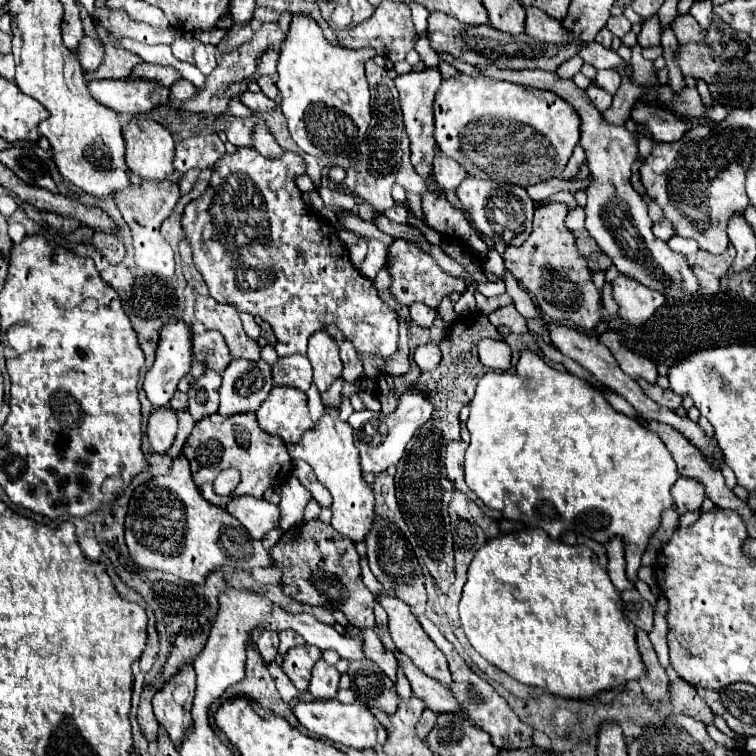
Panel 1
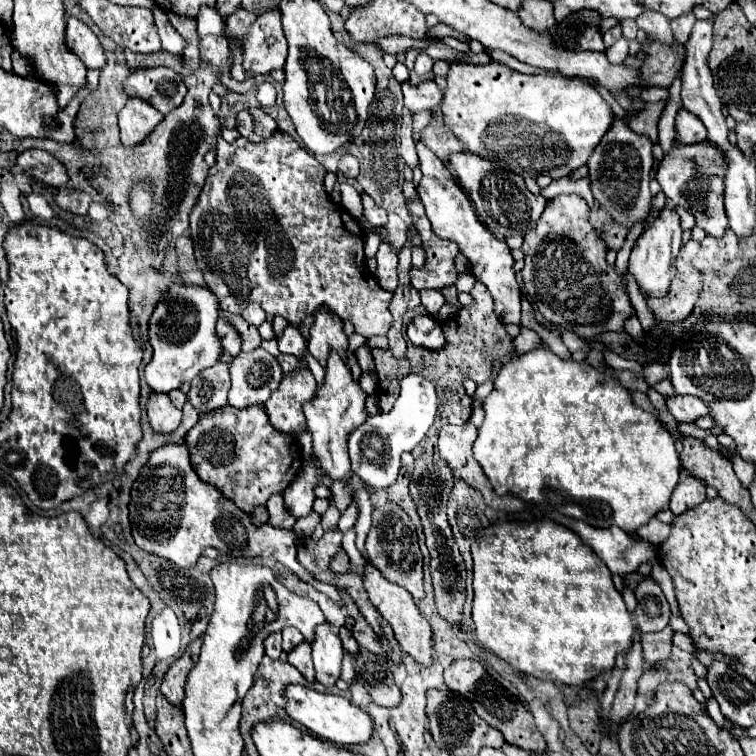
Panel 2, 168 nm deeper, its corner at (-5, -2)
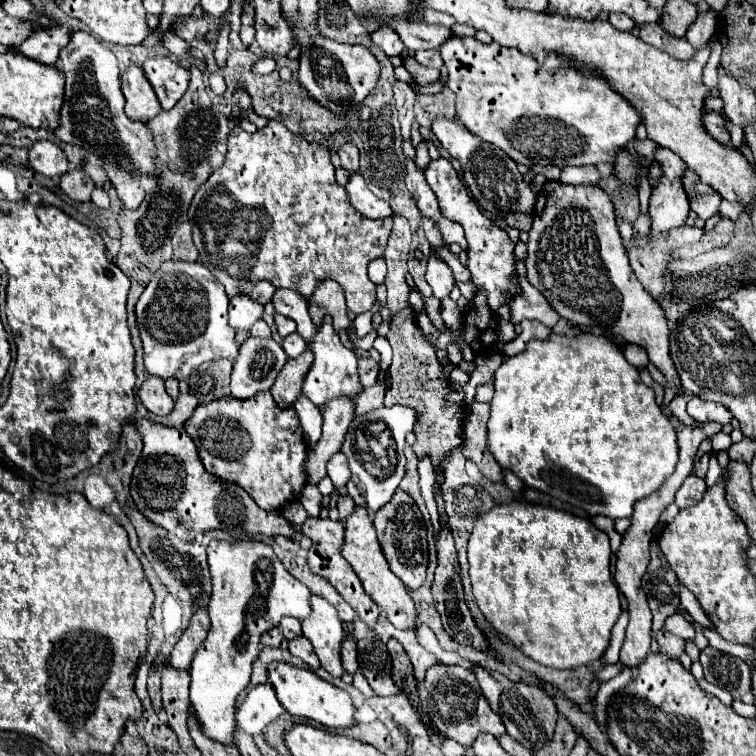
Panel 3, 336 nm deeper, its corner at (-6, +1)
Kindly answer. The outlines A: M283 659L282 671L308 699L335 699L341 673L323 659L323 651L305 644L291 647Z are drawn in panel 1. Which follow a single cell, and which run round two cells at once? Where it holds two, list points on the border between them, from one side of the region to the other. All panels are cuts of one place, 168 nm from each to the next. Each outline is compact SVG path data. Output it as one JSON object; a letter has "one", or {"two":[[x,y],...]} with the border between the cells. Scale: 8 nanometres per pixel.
{"A":{"two":[[322,658],[311,668],[307,692]]}}

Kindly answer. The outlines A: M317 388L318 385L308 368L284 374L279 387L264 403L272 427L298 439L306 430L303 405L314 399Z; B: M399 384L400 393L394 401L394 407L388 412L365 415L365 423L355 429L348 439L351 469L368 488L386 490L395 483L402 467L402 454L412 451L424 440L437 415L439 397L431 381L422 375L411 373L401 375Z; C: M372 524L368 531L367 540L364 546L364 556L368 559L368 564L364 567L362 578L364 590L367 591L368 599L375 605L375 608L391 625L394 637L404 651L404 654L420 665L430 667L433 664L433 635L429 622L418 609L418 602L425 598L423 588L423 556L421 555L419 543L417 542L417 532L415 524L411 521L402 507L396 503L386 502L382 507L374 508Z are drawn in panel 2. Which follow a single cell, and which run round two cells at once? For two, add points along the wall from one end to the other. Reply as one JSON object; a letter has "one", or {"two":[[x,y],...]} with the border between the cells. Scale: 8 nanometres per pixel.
{"A":"one","B":"one","C":{"two":[[368,564],[372,564],[389,581],[399,584],[416,603]]}}

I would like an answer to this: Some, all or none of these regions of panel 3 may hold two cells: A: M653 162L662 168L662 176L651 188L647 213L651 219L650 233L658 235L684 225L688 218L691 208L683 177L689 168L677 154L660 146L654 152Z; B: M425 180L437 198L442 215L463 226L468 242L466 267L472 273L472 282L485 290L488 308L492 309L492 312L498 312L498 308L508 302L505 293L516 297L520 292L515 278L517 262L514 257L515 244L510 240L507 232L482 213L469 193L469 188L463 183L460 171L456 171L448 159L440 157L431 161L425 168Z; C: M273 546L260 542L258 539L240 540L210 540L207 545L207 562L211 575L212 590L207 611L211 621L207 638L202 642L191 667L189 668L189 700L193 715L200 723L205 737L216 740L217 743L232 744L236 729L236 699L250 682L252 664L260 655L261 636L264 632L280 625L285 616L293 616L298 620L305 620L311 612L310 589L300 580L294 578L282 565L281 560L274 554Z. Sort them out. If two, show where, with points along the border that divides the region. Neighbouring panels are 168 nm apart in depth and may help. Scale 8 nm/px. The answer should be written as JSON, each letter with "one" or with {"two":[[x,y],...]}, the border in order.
{"A":"one","B":"one","C":"one"}

